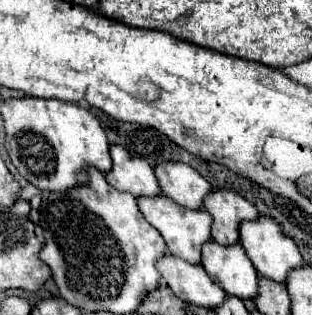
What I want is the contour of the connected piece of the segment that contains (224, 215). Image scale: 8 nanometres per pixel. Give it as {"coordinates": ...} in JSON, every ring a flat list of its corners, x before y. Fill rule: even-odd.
{"coordinates":[[213,191,207,195,205,209,213,217,213,239,219,245,239,243,239,227,243,221,259,219,257,209,239,193,233,191]]}

